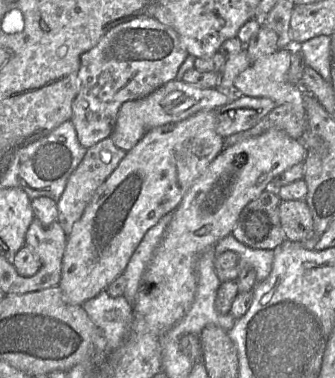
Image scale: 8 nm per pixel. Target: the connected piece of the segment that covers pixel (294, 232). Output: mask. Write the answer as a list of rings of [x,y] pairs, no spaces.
[[[281,200],[280,224],[287,241],[303,242],[313,234],[313,218],[305,200]]]

